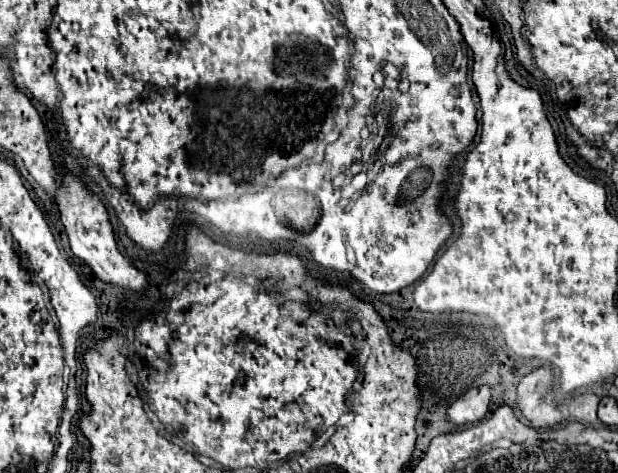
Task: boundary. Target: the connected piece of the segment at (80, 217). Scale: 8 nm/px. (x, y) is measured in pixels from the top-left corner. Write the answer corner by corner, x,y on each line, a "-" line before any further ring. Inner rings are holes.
69,174
63,176
63,192
59,192
59,196
57,196
57,204
61,210
61,220
65,224
65,232
71,242
71,252
77,258
85,260
89,264
89,268
97,274
99,280
115,284
133,294
141,294
147,290
145,274
141,270
137,270
133,266
133,262
119,252
105,206
101,204
101,200
97,196
87,192
87,188
83,186
81,180
77,180

